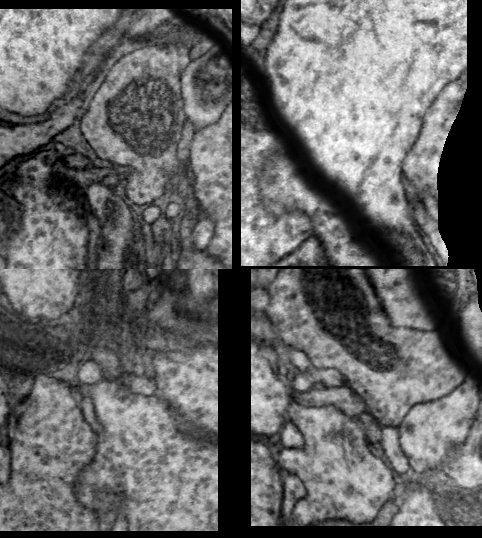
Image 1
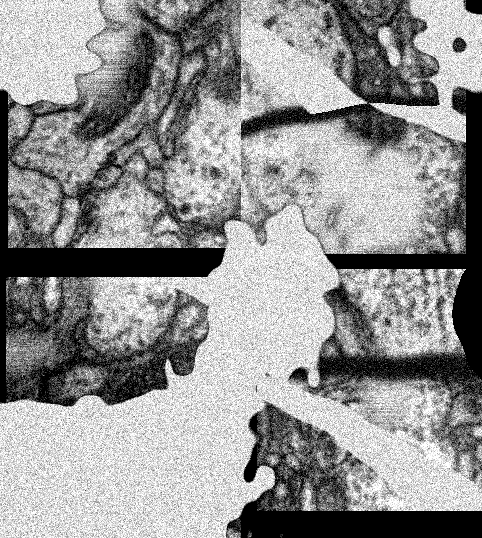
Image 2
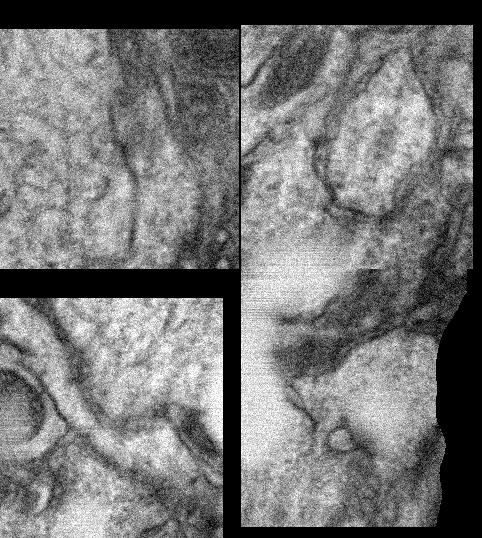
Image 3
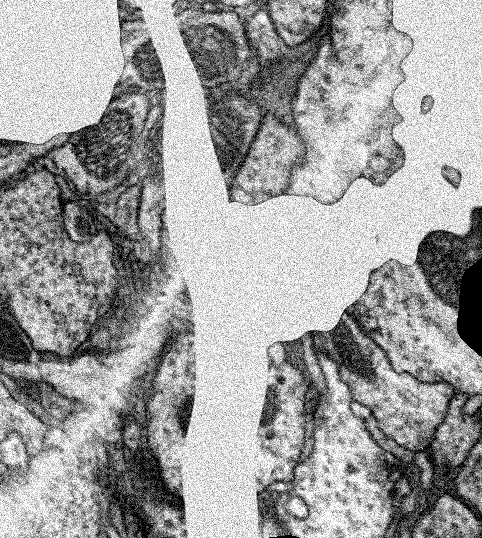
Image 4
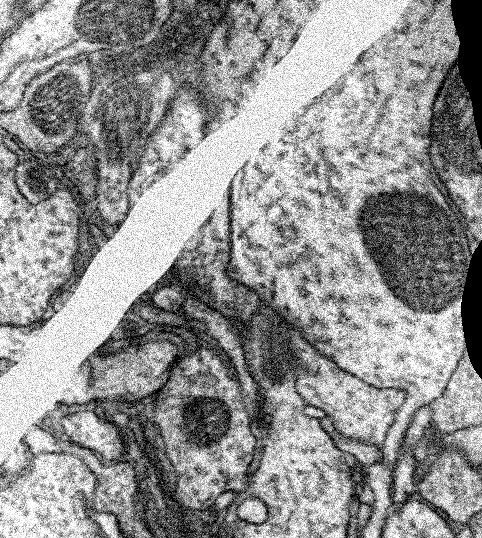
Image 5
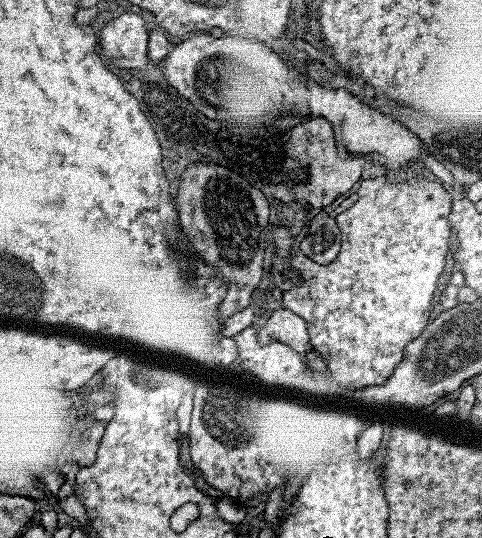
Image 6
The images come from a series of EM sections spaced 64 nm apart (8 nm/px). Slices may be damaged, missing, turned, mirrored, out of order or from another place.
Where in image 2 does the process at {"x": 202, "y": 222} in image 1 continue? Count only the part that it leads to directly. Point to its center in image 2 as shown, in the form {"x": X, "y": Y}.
{"x": 456, "y": 240}

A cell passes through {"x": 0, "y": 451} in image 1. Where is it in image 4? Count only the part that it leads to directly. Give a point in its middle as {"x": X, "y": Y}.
{"x": 12, "y": 452}

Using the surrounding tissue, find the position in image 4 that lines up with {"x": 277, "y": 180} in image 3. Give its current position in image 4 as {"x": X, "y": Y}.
{"x": 349, "y": 461}

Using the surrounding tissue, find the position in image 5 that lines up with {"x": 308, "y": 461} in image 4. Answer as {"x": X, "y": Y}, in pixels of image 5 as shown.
{"x": 262, "y": 465}

